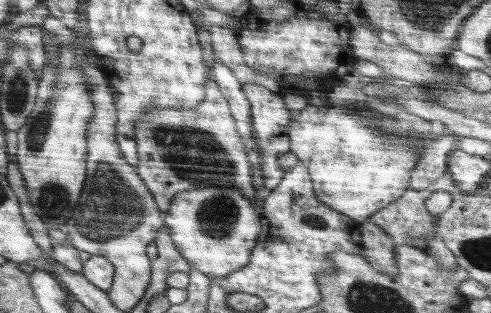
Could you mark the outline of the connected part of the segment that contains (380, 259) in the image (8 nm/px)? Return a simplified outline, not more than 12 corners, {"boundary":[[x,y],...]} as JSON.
{"boundary":[[371,222],[360,224],[364,257],[396,273],[394,240]]}

